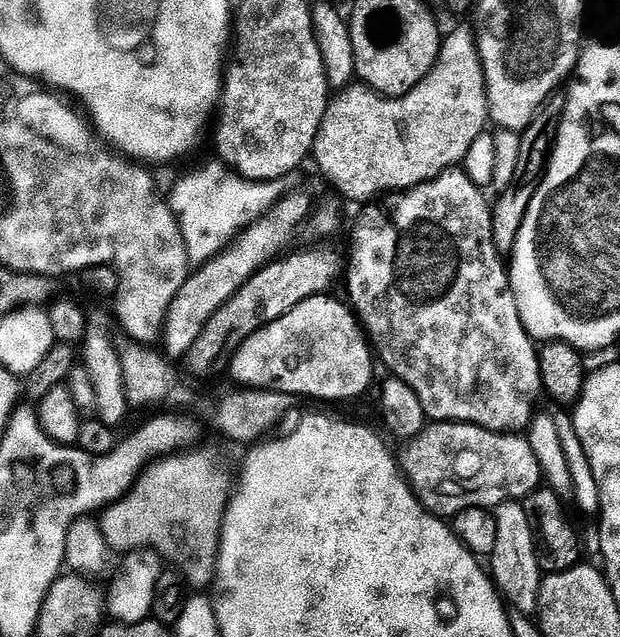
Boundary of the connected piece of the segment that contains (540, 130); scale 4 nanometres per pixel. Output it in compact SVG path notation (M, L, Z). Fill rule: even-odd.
M560 91L552 95L547 103L537 111L526 130L521 132L518 167L515 169L513 186L511 189L505 190L501 194L504 196L497 203L495 200L492 207L492 232L496 238L496 247L501 253L511 252L512 245L516 242L516 234L520 231L526 209L536 192L536 184L543 178L547 161L555 146L557 130L565 111L566 99L567 96Z

